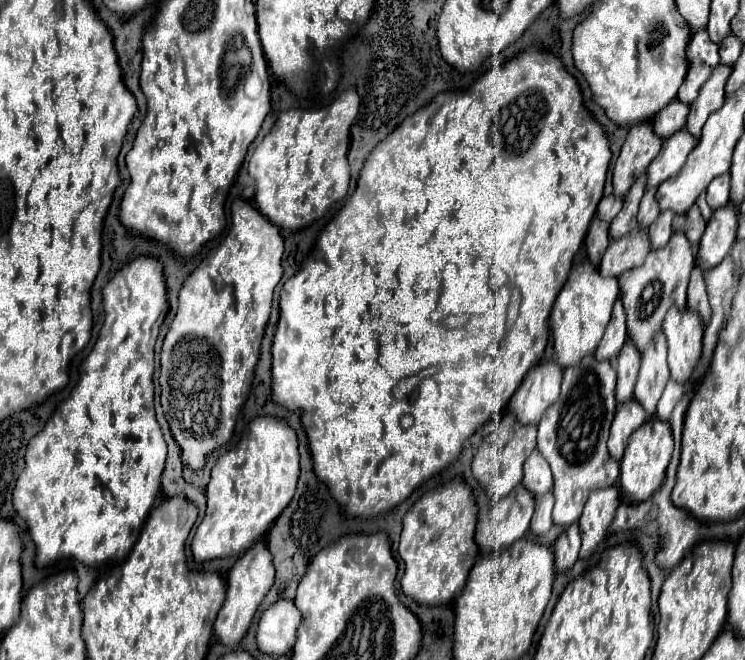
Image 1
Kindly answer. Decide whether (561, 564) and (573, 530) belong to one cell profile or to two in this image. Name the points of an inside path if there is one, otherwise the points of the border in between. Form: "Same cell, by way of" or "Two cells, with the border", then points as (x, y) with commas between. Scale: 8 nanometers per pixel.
Same cell, by way of (563, 563), (573, 551)

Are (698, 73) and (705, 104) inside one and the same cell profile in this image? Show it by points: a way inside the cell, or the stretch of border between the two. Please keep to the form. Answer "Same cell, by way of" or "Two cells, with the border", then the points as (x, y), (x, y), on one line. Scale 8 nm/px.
Two cells, with the border (690, 105), (698, 98), (701, 88), (705, 85), (705, 82), (710, 78), (710, 75), (713, 73), (713, 69), (716, 69), (716, 67), (720, 65)

